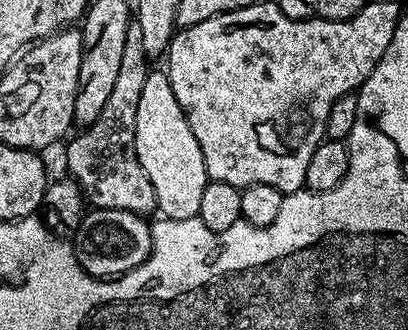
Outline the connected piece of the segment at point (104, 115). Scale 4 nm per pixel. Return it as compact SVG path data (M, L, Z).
M135 21L126 29L126 46L122 52L122 62L118 68L118 77L116 78L114 89L110 92L110 97L106 100L106 105L102 105L102 113L98 113L98 121L94 121L88 127L83 128L77 139L69 138L67 140L68 148L64 151L64 163L68 166L67 174L76 184L80 186L80 192L84 194L87 206L98 211L129 211L135 215L151 216L151 211L157 210L156 198L154 197L154 185L150 185L150 177L146 177L146 169L142 169L142 165L138 161L138 153L136 152L136 126L138 125L138 101L142 98L142 89L146 86L146 77L150 70L150 56L146 53L146 49L142 45L142 32L138 30L138 25Z

